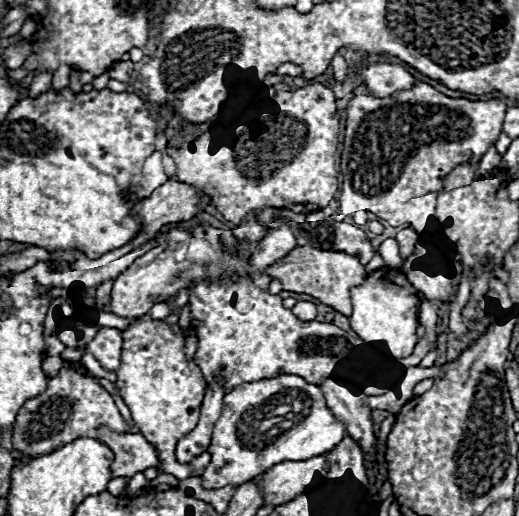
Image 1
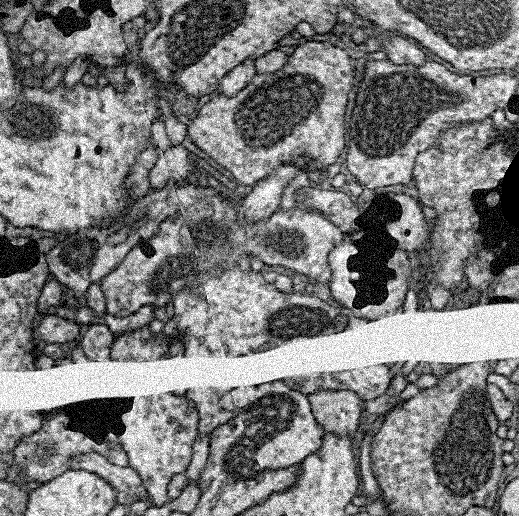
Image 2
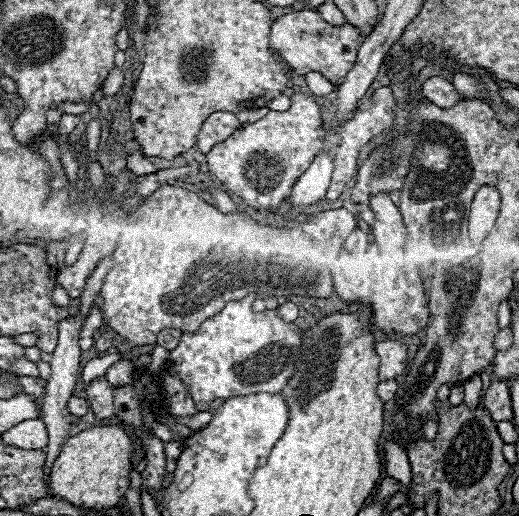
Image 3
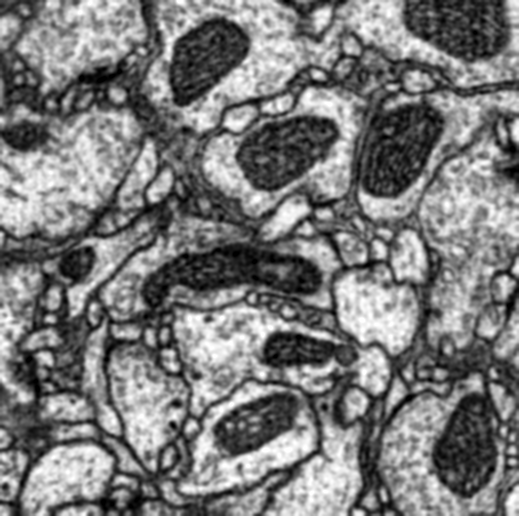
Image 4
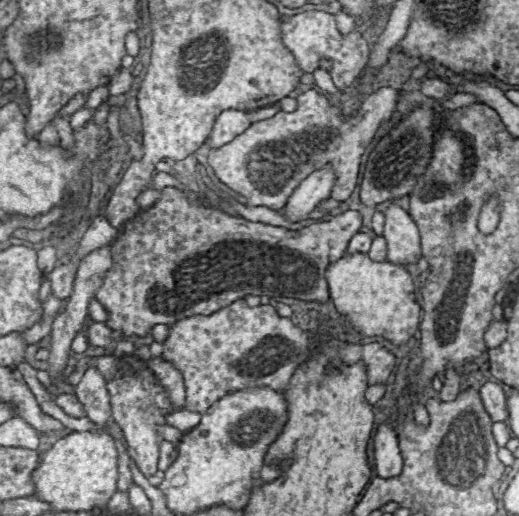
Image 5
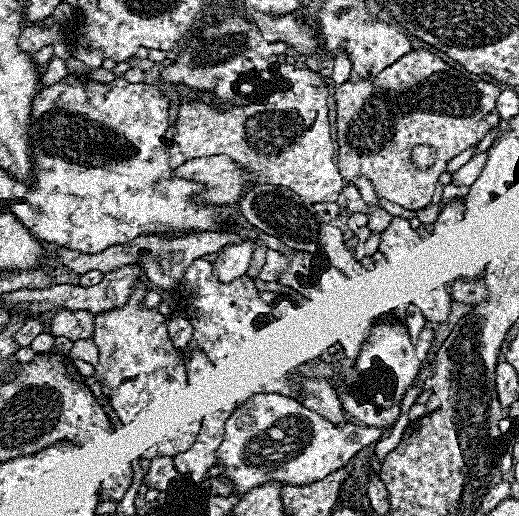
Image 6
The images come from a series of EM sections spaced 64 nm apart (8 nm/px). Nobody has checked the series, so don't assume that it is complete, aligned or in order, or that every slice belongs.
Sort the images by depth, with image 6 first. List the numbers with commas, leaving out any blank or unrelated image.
6, 1, 2, 4, 5, 3

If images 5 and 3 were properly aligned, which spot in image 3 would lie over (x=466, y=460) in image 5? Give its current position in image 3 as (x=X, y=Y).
(x=473, y=461)

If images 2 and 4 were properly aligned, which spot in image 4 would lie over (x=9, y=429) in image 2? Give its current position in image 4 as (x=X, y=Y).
(x=3, y=400)

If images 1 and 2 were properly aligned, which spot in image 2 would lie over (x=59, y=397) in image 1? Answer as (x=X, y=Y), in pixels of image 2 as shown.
(x=52, y=429)

